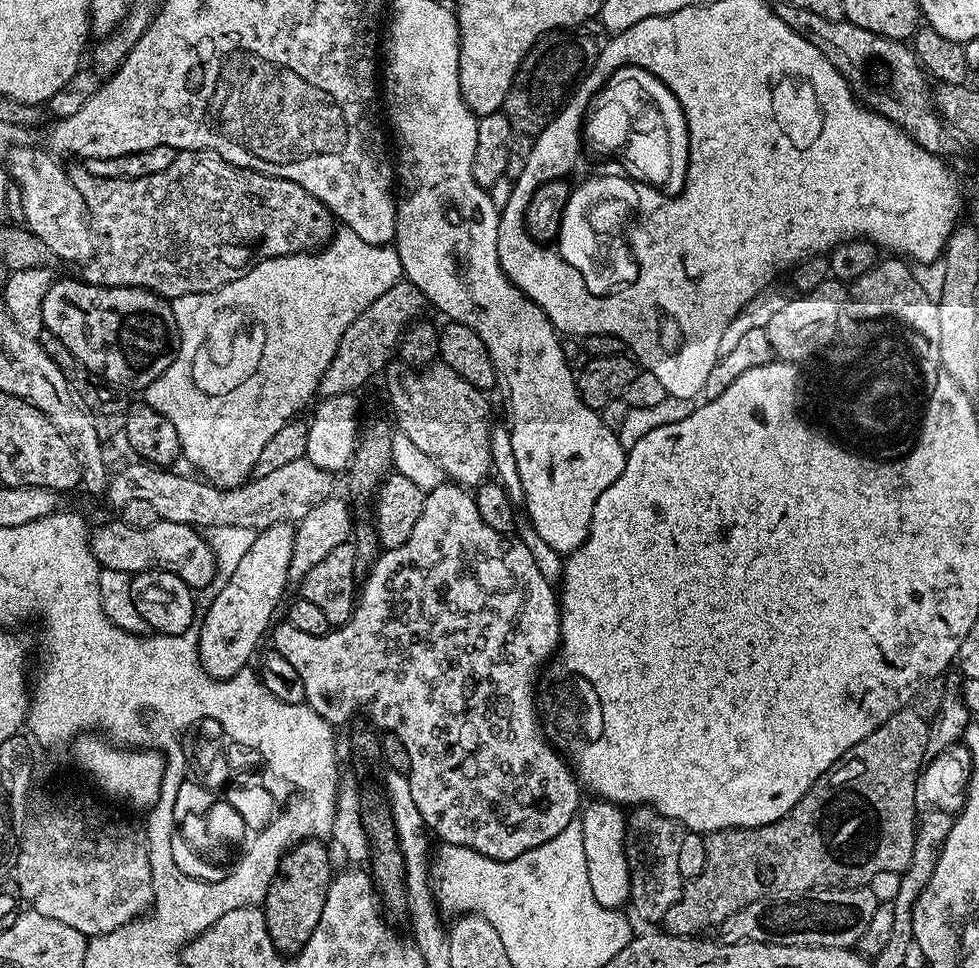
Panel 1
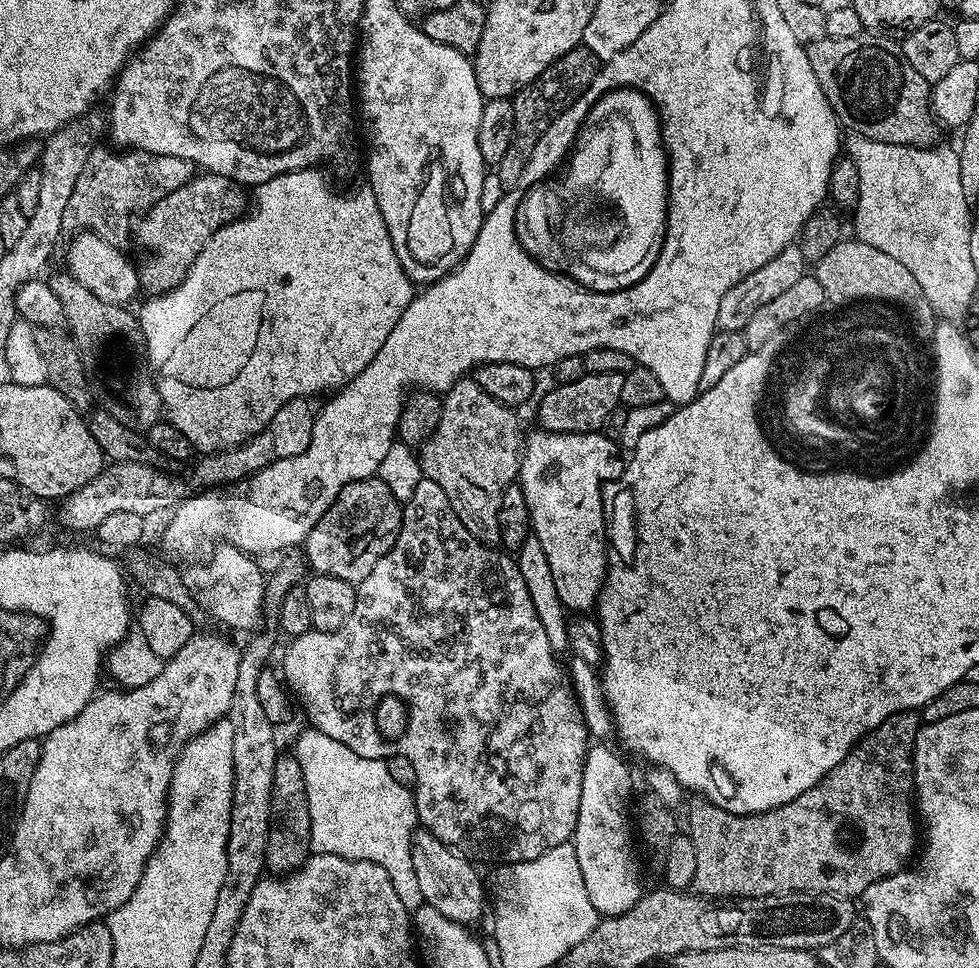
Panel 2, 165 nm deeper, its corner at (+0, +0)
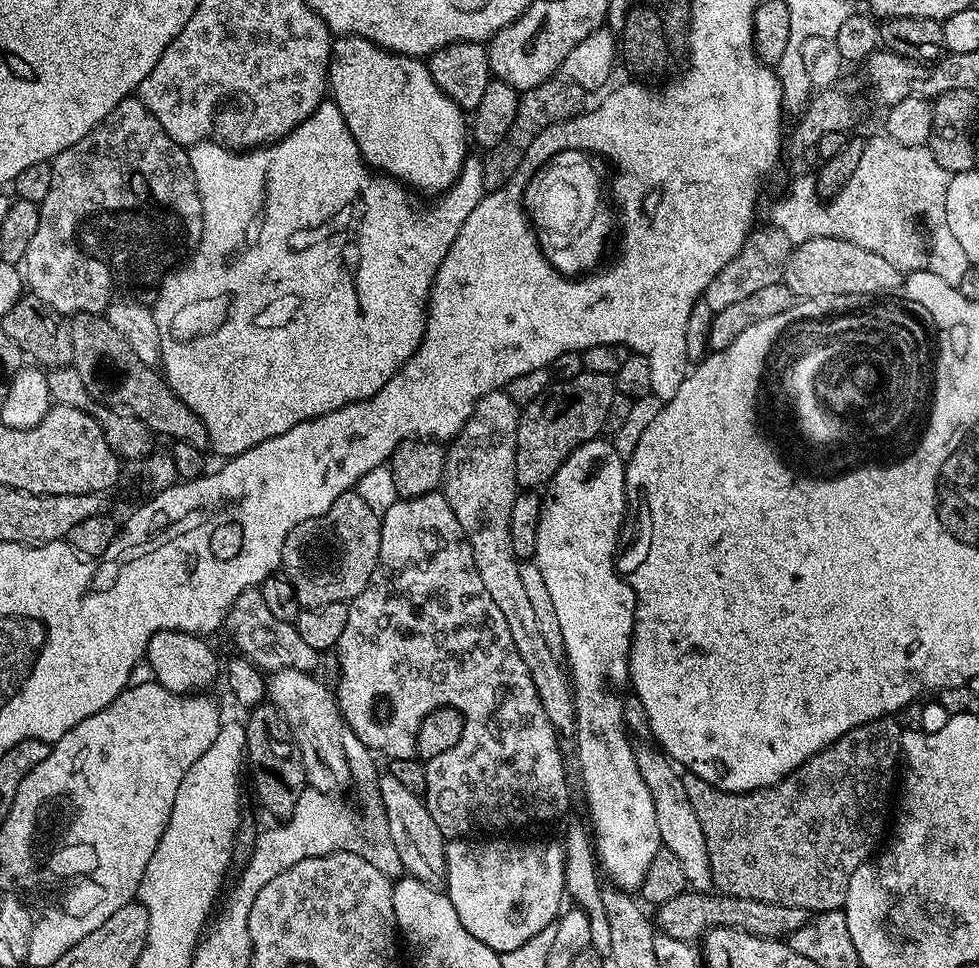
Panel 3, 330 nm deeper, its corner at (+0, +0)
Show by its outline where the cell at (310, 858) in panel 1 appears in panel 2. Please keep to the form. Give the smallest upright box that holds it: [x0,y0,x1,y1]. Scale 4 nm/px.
[264,755,311,874]

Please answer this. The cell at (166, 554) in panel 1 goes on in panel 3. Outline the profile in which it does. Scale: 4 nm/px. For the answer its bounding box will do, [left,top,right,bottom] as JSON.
[227,588,318,674]

